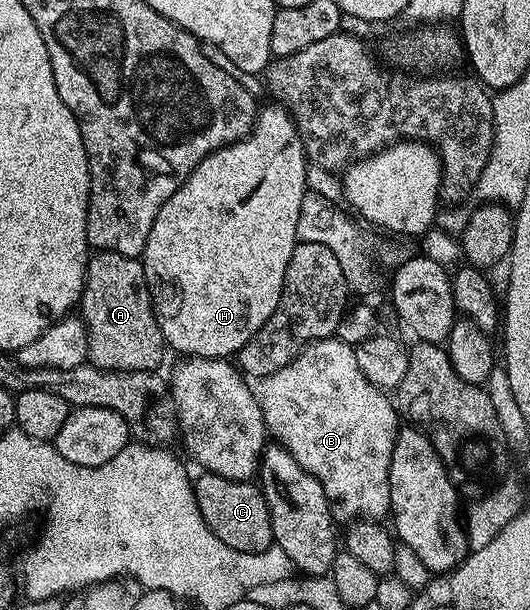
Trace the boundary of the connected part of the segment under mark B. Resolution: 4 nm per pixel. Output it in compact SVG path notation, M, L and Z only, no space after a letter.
M343 338L315 340L312 344L305 344L304 348L289 364L282 366L282 370L263 377L259 384L258 399L260 409L264 415L265 429L270 433L271 439L272 436L276 439L273 441L278 442L279 447L285 448L305 470L310 474L314 474L314 478L318 478L328 503L332 505L333 517L337 521L344 520L343 522L351 522L357 518L379 521L381 518L387 517L390 512L390 458L394 454L394 442L398 431L398 423L396 424L396 420L398 421L398 409L385 389L374 386L374 382L370 382L370 378L366 378L366 374L362 374L362 369L358 366L355 347L347 344Z

